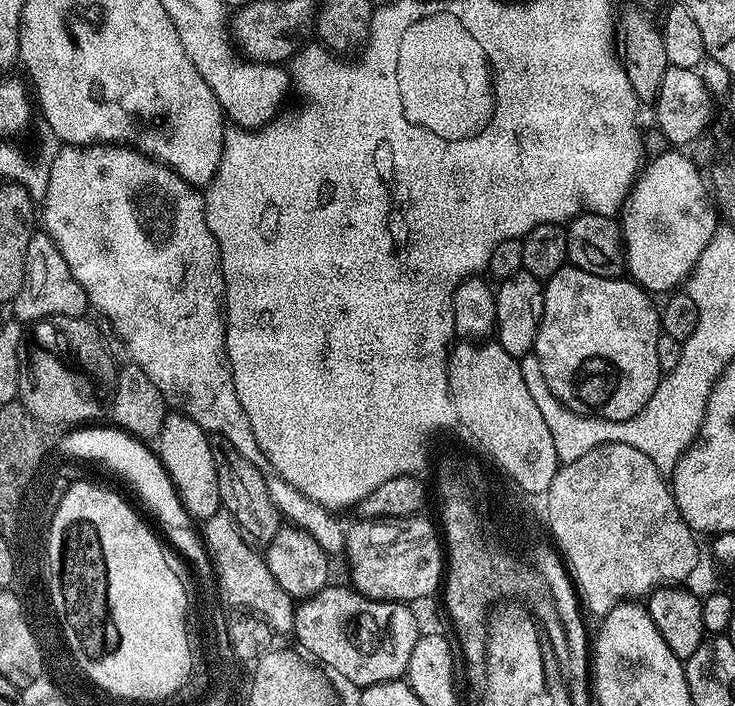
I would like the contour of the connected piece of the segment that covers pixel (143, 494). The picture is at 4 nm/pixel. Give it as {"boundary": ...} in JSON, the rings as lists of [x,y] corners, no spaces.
{"boundary":[[[80,426],[75,430],[63,433],[59,440],[61,450],[68,455],[65,457],[75,458],[80,462],[101,460],[106,467],[126,478],[143,504],[157,515],[156,518],[161,523],[161,527],[191,527],[191,516],[182,506],[181,498],[173,485],[173,480],[165,467],[162,466],[155,451],[147,443],[115,426],[109,426],[109,428],[96,427],[100,426]]]}

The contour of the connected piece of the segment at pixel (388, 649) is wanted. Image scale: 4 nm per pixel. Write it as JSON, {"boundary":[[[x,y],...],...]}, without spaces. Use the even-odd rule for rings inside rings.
{"boundary":[[[332,582],[313,596],[303,597],[295,605],[291,635],[296,636],[297,642],[301,644],[299,647],[313,661],[319,662],[329,673],[337,672],[342,679],[357,684],[357,689],[363,690],[372,684],[401,679],[407,673],[414,642],[418,642],[422,635],[422,627],[420,628],[415,614],[408,608],[411,607],[399,600],[372,600],[351,586],[339,588],[336,582]]]}

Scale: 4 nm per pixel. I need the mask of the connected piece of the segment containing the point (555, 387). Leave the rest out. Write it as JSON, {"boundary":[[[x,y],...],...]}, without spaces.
{"boundary":[[[565,266],[544,284],[544,309],[536,335],[534,354],[542,366],[546,386],[570,410],[603,420],[634,418],[661,378],[658,366],[658,338],[662,334],[661,309],[655,300],[631,278],[599,276],[581,268]]]}

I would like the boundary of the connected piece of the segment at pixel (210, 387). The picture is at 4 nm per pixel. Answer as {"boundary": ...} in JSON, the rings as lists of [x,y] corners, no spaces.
{"boundary":[[[95,142],[83,146],[64,146],[61,149],[56,152],[54,162],[48,167],[50,178],[49,186],[42,199],[42,228],[56,243],[62,258],[66,258],[66,266],[70,266],[70,274],[74,274],[76,281],[86,290],[89,305],[93,309],[97,308],[112,323],[111,331],[119,336],[123,344],[127,346],[131,363],[137,364],[142,370],[142,374],[146,374],[146,378],[150,378],[150,382],[154,382],[154,386],[158,386],[165,405],[169,409],[180,412],[194,422],[198,422],[198,426],[202,426],[204,432],[226,438],[226,442],[230,442],[234,446],[234,450],[238,450],[238,454],[242,454],[242,458],[246,458],[248,462],[254,462],[254,466],[258,466],[258,470],[266,482],[266,490],[270,490],[270,498],[285,521],[309,532],[318,542],[318,546],[322,546],[324,552],[335,554],[339,548],[341,551],[346,544],[345,525],[340,525],[332,517],[335,515],[329,509],[306,498],[297,488],[290,486],[290,482],[286,482],[286,478],[277,474],[270,458],[266,458],[266,454],[258,446],[258,438],[254,438],[254,426],[250,426],[250,418],[246,418],[246,410],[242,406],[242,402],[238,402],[238,390],[234,390],[232,367],[228,365],[228,351],[224,345],[226,309],[224,306],[224,275],[220,269],[220,251],[214,234],[210,234],[210,226],[206,226],[203,195],[193,185],[185,182],[167,164],[161,164],[160,161],[153,160],[151,155],[131,146],[125,146],[120,142]]]}

